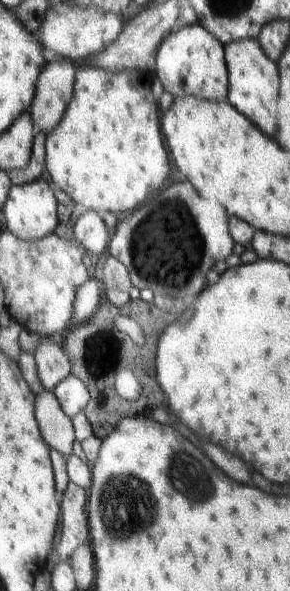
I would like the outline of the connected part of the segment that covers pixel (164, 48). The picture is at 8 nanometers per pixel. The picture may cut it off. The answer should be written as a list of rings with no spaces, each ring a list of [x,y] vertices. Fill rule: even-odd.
[[[198,23],[175,30],[159,45],[154,74],[164,91],[174,98],[192,96],[208,101],[227,101],[229,81],[224,46]]]

